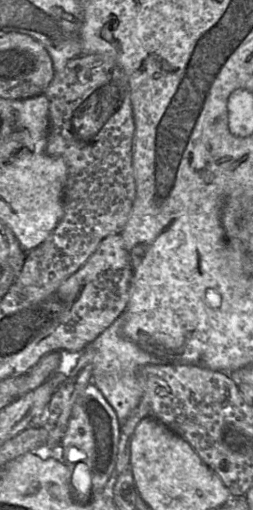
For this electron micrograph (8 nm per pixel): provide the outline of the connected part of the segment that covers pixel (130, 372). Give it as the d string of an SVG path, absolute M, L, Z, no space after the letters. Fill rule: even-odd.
M123 312L120 316L82 352L92 353L92 383L102 392L117 414L120 425L139 404L143 396L143 386L137 377L137 369L143 365L165 363L155 355L146 352L123 335Z

